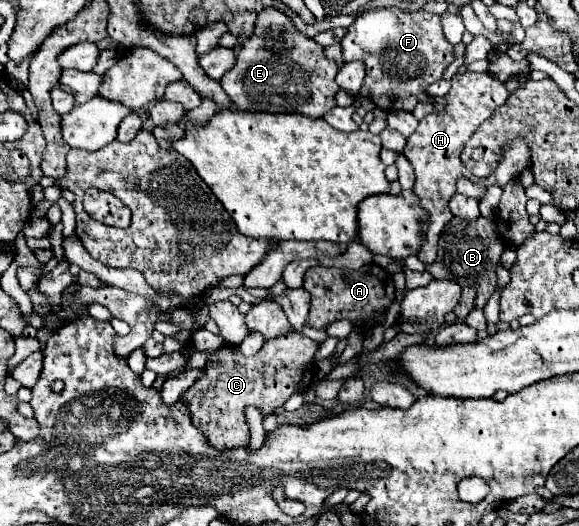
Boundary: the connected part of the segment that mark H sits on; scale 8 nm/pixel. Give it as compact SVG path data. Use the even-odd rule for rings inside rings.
M466 71L462 75L454 75L450 83L452 83L450 93L444 97L444 101L446 101L444 103L444 113L424 117L420 121L418 129L406 139L406 147L402 151L404 157L412 163L414 171L416 171L414 191L418 193L420 203L424 205L424 209L428 209L428 213L430 213L430 227L426 231L428 241L424 243L424 249L418 253L418 259L426 265L436 261L440 233L442 233L444 225L452 219L450 209L448 209L448 199L456 193L458 177L464 175L470 181L474 179L474 175L468 173L468 170L460 161L460 153L462 153L466 141L478 129L478 125L482 121L486 121L498 105L504 105L506 97L508 97L508 89L504 87L504 83L498 81L490 73Z

